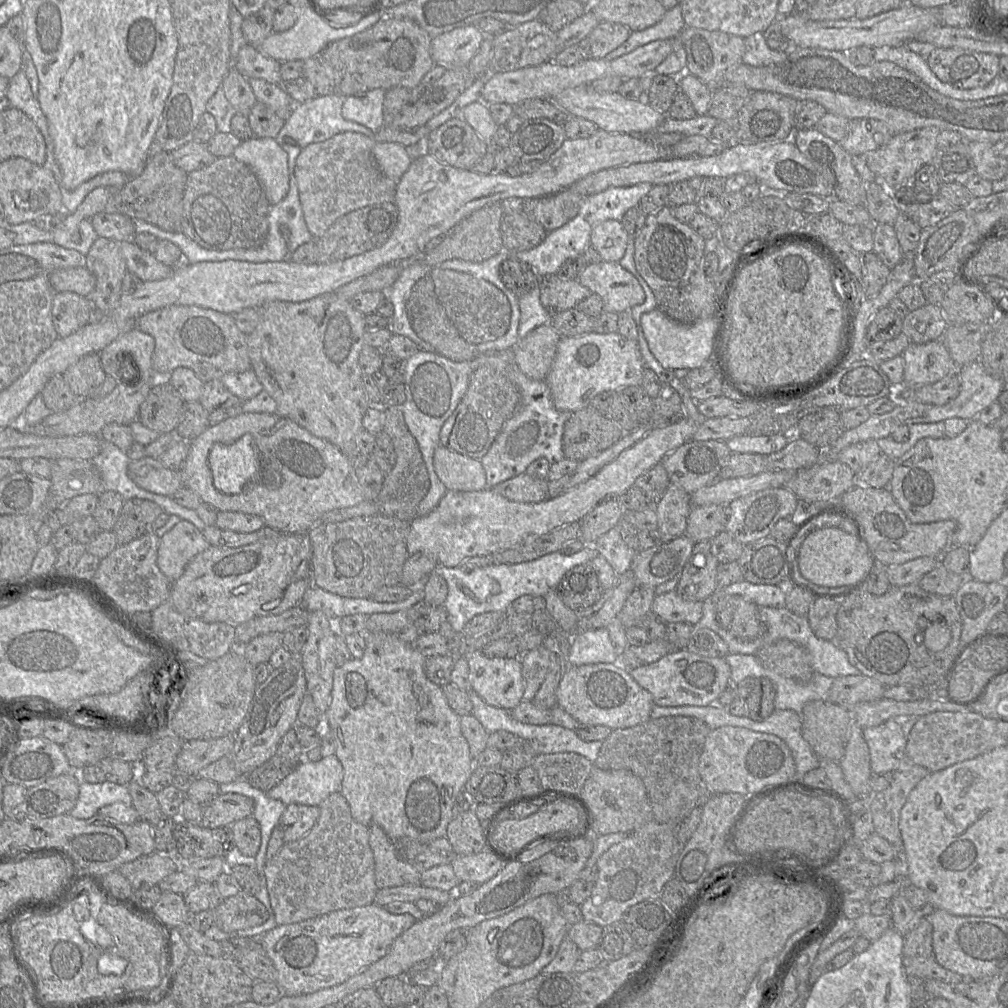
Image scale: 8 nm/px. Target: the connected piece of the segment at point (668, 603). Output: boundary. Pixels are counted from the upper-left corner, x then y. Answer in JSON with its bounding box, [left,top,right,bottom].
[651,591,703,625]

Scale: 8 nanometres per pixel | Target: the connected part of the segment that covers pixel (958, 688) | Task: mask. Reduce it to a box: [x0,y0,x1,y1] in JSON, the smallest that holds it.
[948,658,995,701]

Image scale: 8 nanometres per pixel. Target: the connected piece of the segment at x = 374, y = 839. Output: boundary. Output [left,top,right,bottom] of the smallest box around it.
[369,825,421,889]

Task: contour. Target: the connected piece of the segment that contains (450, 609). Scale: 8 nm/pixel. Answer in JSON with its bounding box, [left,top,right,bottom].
[432,544,599,632]

